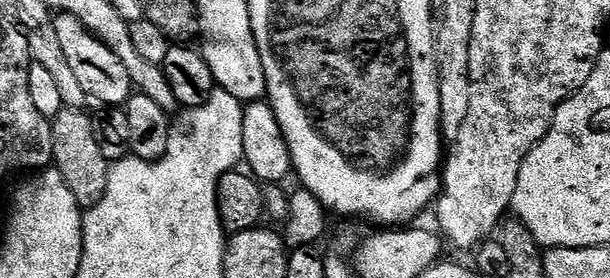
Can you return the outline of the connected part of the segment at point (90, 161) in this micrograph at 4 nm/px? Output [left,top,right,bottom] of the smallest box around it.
[52,108,110,210]

